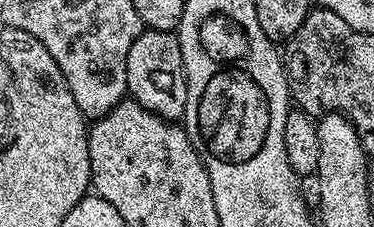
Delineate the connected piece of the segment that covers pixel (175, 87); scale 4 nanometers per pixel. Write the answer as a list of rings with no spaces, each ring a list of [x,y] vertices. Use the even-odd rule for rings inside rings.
[[[143,30],[128,49],[126,90],[129,98],[162,119],[178,121],[186,113],[186,70],[177,34],[172,31]]]

